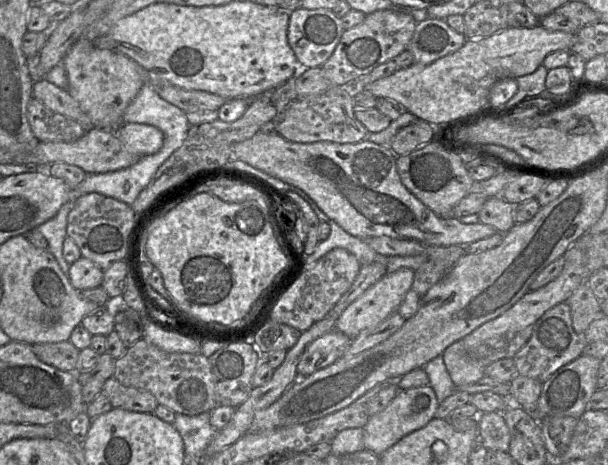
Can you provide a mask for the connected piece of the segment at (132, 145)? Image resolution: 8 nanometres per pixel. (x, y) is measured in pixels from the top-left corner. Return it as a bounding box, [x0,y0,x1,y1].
[114,123,164,155]

